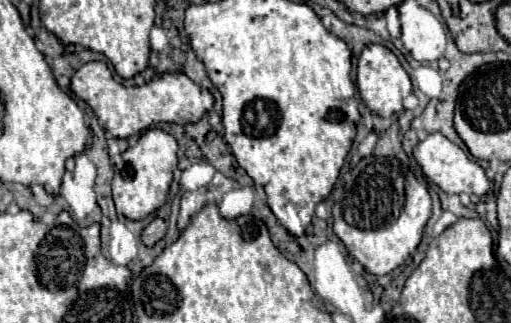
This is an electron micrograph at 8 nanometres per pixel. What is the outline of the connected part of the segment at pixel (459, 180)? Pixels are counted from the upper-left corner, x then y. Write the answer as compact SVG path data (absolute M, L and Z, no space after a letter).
M429 134L425 140L421 140L415 150L413 150L415 160L419 162L419 166L423 168L423 174L427 176L429 182L437 184L443 192L447 194L477 194L477 196L485 196L489 190L489 180L485 176L485 170L467 158L467 154L453 144L451 140L447 140L441 134Z

